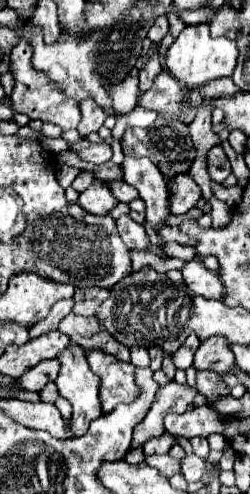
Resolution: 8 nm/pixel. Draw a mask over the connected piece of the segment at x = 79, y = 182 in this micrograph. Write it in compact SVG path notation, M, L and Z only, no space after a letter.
M83 171L83 173L79 173L77 177L75 177L75 181L71 183L71 187L75 189L75 191L85 191L91 183L95 181L95 177L93 177L93 173L89 173L89 171Z

